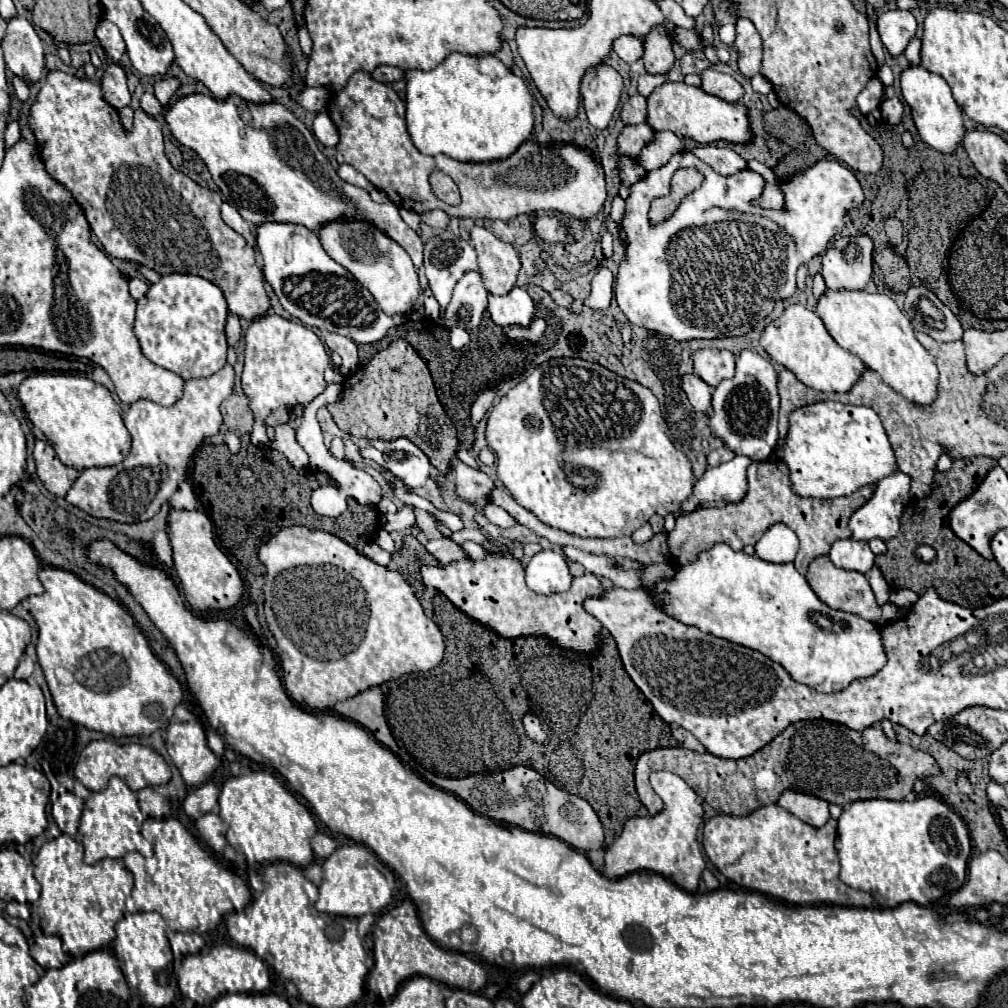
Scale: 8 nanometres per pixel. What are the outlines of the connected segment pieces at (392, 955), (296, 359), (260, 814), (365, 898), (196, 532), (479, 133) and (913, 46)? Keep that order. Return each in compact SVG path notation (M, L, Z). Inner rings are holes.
M404 901L398 909L382 915L374 925L374 969L368 975L368 987L386 1001L412 975L424 975L448 987L472 993L478 993L488 983L486 971L481 963L468 959L464 953L446 951L436 945L422 929L414 905L410 901Z
M266 315L254 319L244 335L244 371L242 371L242 389L250 401L254 413L254 431L252 443L266 445L266 417L280 407L294 409L296 405L306 407L312 403L324 389L324 369L330 363L324 343L308 327L288 321L280 315Z
M254 771L242 777L230 777L218 797L220 817L230 825L226 839L246 855L248 863L288 861L296 867L308 867L314 861L310 839L316 835L316 823L310 811L268 771Z
M346 845L336 849L324 863L324 879L320 883L320 897L316 909L320 913L362 917L366 913L382 913L392 903L392 889L396 885L394 873L364 845Z
M170 511L168 517L170 543L174 549L174 569L180 577L182 593L194 613L224 613L240 605L244 597L244 581L236 565L216 547L212 521L204 511Z
M450 53L438 67L434 67L432 71L420 71L420 69L414 69L414 71L406 71L406 81L408 81L408 87L406 87L406 125L408 125L408 133L414 141L414 145L424 153L424 155L448 155L456 161L462 161L462 163L488 163L488 161L500 161L500 159L506 159L510 157L524 141L528 141L532 137L532 131L534 131L534 113L532 113L532 95L526 87L526 83L516 77L496 55L464 55L464 53Z
M916 37L916 39L912 39L912 43L908 45L908 49L906 49L906 59L912 63L912 65L918 65L920 63L920 39Z

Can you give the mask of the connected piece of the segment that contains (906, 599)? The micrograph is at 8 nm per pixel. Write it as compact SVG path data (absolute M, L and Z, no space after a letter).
M904 589L904 591L892 591L890 593L890 603L898 605L898 607L910 609L916 601L918 601L918 595L914 591L908 591L908 589Z

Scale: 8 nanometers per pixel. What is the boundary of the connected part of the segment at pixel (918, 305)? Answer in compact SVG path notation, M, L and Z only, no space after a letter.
M924 285L908 289L904 311L916 331L922 331L936 341L946 343L962 339L962 325L956 315Z

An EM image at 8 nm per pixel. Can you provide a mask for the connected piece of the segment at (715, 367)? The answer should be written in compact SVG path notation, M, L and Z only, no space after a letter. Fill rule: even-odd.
M700 349L694 353L694 373L708 385L734 377L734 355L726 349Z

